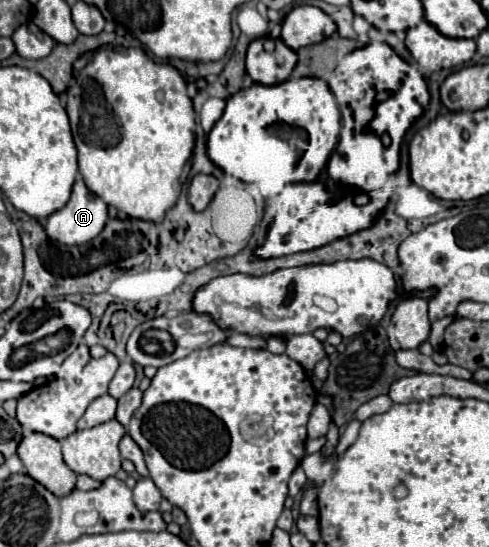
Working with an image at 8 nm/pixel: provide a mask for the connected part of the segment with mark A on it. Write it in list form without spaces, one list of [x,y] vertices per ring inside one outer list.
[[[78,177],[70,201],[48,217],[46,233],[50,239],[66,245],[82,245],[94,239],[106,225],[106,203],[86,189]]]

